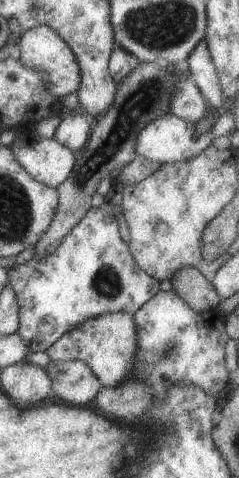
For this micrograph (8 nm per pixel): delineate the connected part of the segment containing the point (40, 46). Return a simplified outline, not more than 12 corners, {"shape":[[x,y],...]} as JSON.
{"shape":[[49,25],[23,31],[19,60],[44,69],[60,99],[81,76],[70,44]]}

